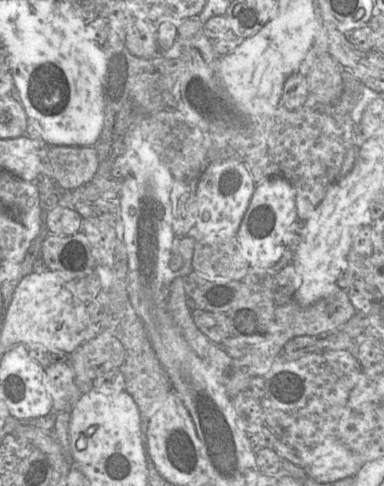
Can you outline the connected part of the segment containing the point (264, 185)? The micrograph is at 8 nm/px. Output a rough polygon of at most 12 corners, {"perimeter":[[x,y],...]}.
{"perimeter":[[256,184],[236,233],[251,268],[269,268],[300,233],[294,187]]}

